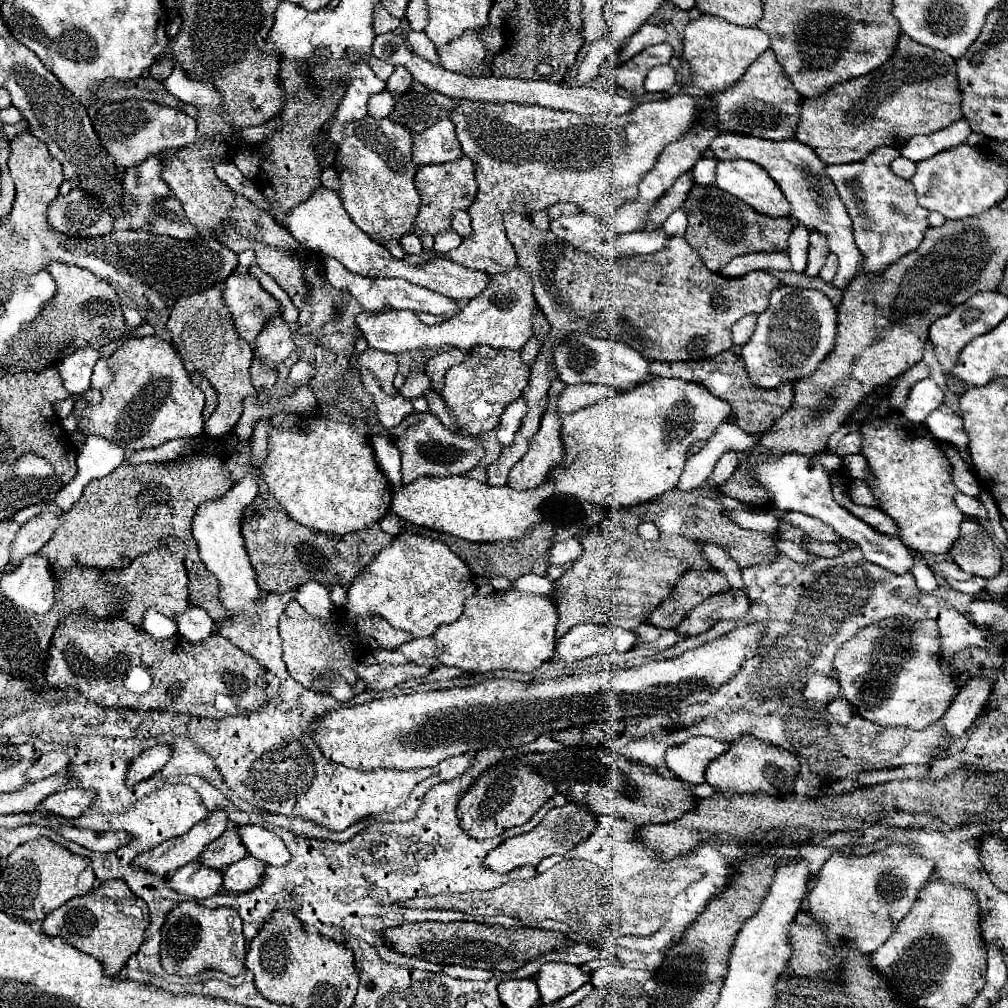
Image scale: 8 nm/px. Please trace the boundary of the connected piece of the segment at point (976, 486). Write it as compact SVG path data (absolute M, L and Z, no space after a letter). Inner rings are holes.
M944 445L944 453L946 453L946 457L948 457L950 463L952 463L956 487L966 495L977 497L981 489L978 479L976 479L976 475L974 475L974 471L958 457L958 453L956 453L952 447Z

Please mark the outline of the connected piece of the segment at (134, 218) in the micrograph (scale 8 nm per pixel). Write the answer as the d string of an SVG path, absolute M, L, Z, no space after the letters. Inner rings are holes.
M160 155L148 157L144 163L130 167L124 175L126 201L124 211L132 231L150 231L156 203L172 197L168 185L160 179Z

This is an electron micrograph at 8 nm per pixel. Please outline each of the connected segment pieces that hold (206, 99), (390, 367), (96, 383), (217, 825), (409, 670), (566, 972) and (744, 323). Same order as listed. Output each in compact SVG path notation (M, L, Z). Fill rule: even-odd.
M174 67L171 75L163 81L166 90L176 99L184 103L196 103L198 107L220 107L220 93L210 83L200 83L188 77L188 73L182 71L182 67Z
M360 345L360 351L364 353L356 353L352 355L352 367L356 367L356 373L364 373L370 371L378 381L380 387L386 395L396 395L396 389L392 387L394 375L398 371L398 363L396 363L396 355L392 353L384 353L384 351L368 351L368 345Z
M98 359L98 363L94 365L94 373L92 373L92 387L102 389L110 381L112 381L112 373L108 367L108 359Z
M224 809L210 811L202 821L198 821L186 835L178 839L168 839L156 849L142 853L136 857L136 865L142 869L150 869L158 875L172 875L172 871L184 867L192 859L198 859L200 851L218 839L228 827L228 813Z
M404 663L398 667L392 665L370 665L370 685L366 689L392 689L396 687L400 681L412 679L412 677L422 677L430 673L430 667L424 665L416 665L416 663Z
M544 963L536 977L536 983L538 983L542 1003L550 1005L550 1003L562 999L564 995L580 989L588 979L590 979L590 975L576 965Z
M744 315L742 319L738 319L732 327L732 343L734 345L744 345L748 343L748 339L752 337L754 329L756 329L756 319L758 315Z

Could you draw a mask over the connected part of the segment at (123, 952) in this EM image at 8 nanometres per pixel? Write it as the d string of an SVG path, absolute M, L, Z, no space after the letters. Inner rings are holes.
M122 879L100 883L88 895L80 895L52 911L42 925L46 935L62 935L76 949L94 955L104 963L106 975L118 975L130 955L138 951L144 941L144 931L150 925L150 915L144 899L132 895Z

